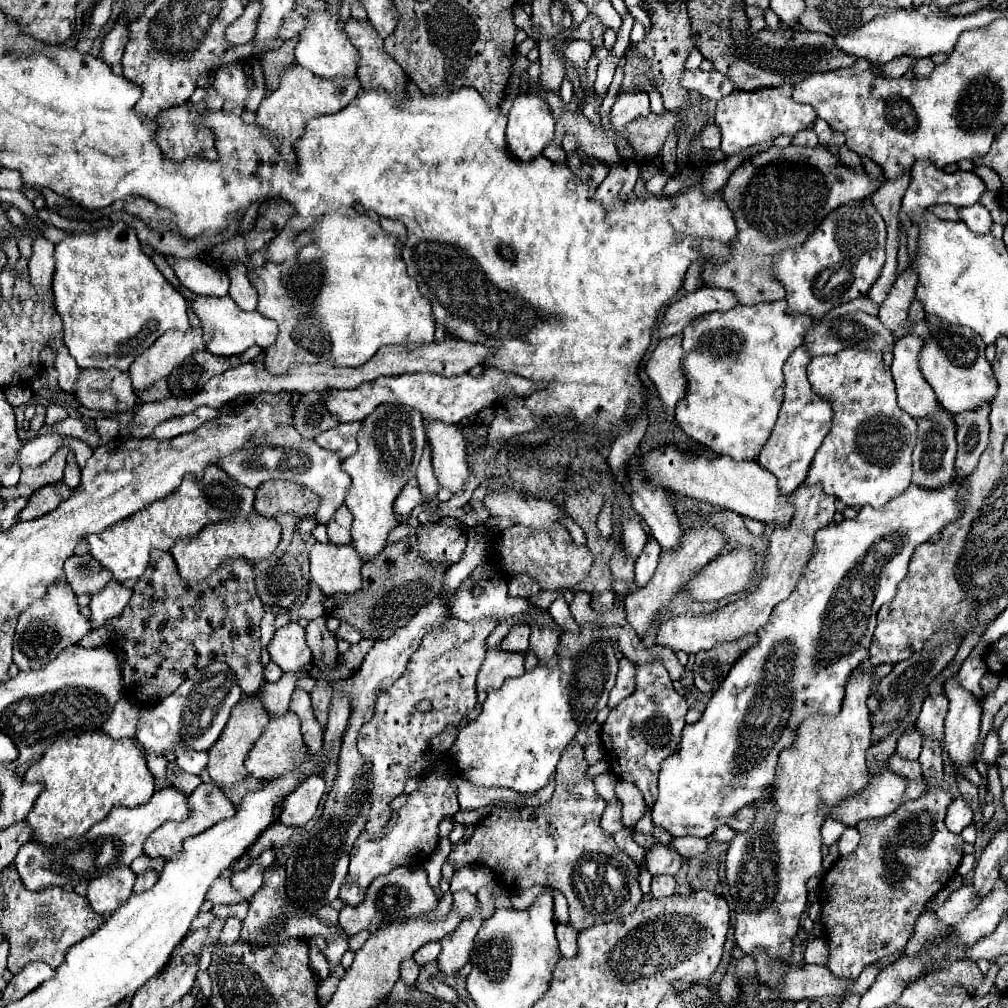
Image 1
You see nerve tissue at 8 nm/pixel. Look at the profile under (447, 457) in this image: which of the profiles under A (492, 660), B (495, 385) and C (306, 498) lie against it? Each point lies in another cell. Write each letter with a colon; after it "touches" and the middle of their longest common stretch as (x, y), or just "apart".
A: apart
B: touches (442, 421)
C: apart

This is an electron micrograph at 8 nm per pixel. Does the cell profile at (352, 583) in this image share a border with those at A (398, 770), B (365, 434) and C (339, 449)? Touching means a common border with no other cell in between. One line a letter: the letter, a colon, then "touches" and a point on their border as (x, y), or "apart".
A: apart
B: touches (358, 553)
C: apart

